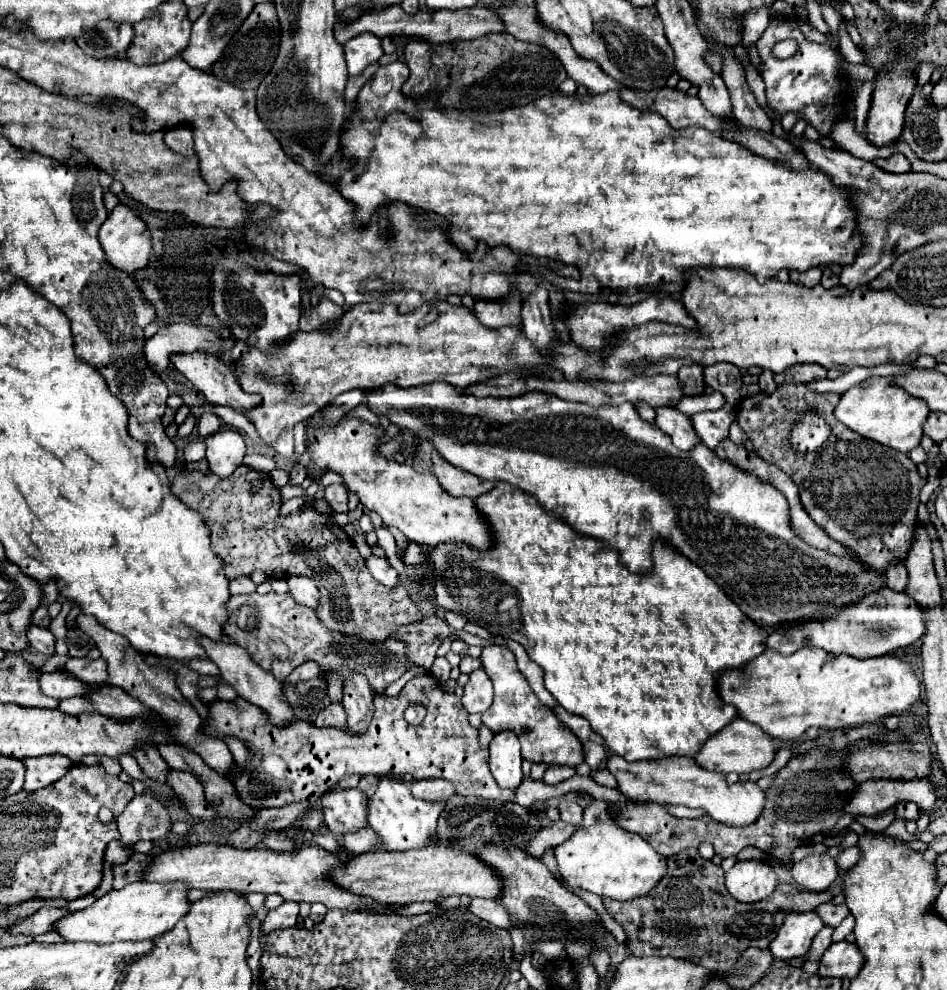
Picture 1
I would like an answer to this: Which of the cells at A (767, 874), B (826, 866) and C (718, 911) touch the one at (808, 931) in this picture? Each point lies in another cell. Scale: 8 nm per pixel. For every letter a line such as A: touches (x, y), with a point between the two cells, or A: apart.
A: apart
B: apart
C: touches (783, 921)

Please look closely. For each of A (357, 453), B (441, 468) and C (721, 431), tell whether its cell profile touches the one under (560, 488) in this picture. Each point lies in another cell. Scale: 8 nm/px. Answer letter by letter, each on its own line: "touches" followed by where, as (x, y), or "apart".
A: touches (415, 467)
B: touches (456, 467)
C: touches (707, 446)

